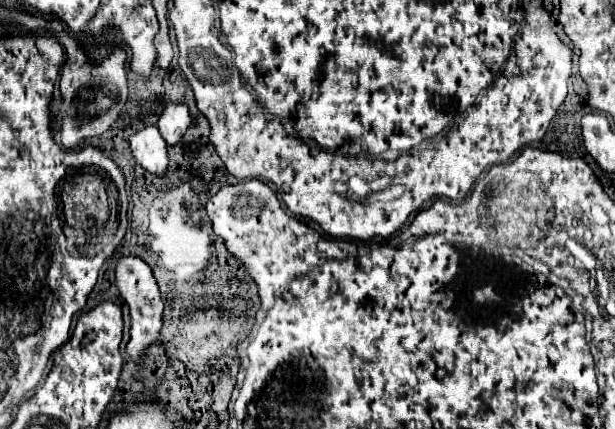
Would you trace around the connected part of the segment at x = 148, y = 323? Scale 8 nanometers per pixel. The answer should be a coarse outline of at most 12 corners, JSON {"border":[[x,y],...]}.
{"border":[[121,257],[117,289],[131,313],[133,361],[161,329],[163,301],[151,267]]}

